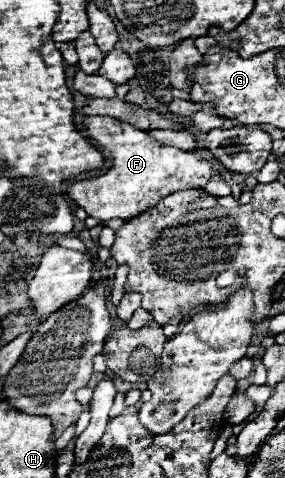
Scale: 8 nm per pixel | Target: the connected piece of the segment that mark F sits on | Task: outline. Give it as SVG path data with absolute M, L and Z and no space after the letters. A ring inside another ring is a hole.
M84 116L84 126L96 146L102 146L111 153L113 166L100 176L70 182L66 194L80 208L84 208L88 216L100 222L112 218L130 220L142 214L146 208L158 204L164 196L172 192L186 188L204 188L208 178L212 176L212 166L208 160L198 158L194 152L162 146L144 130L138 130L128 122L110 116Z

